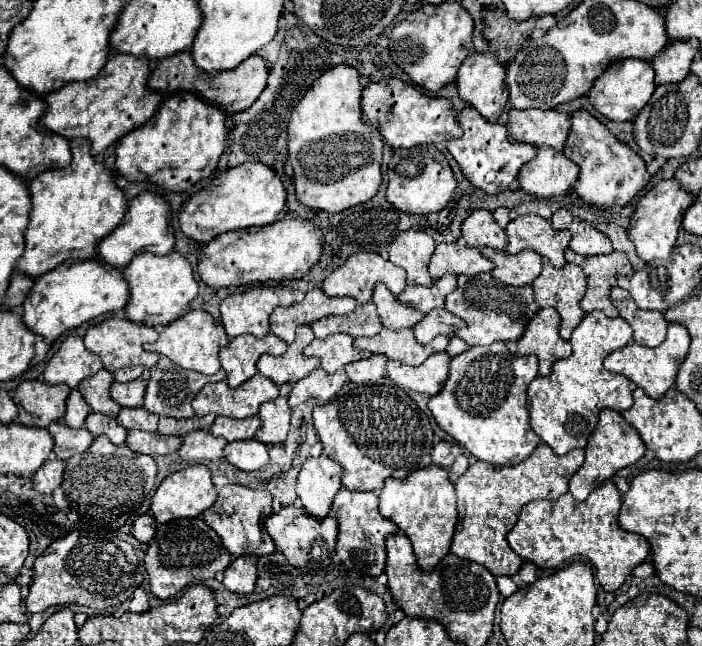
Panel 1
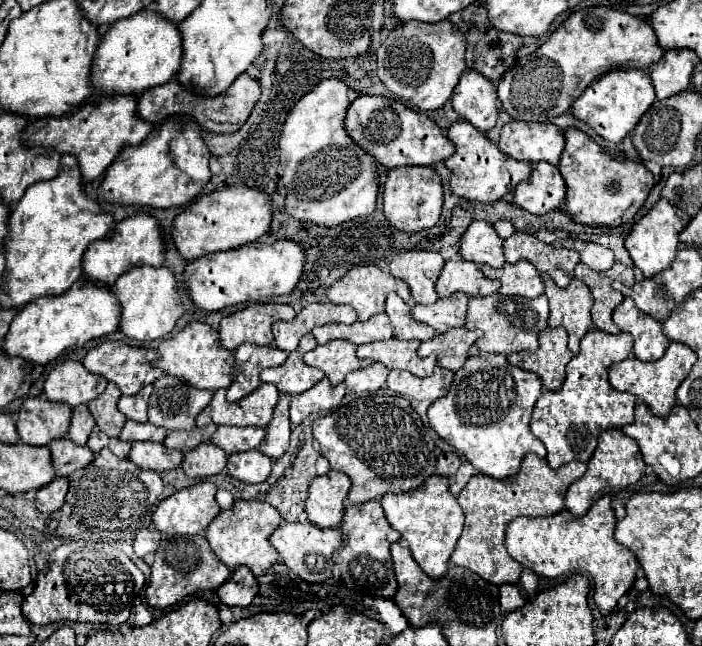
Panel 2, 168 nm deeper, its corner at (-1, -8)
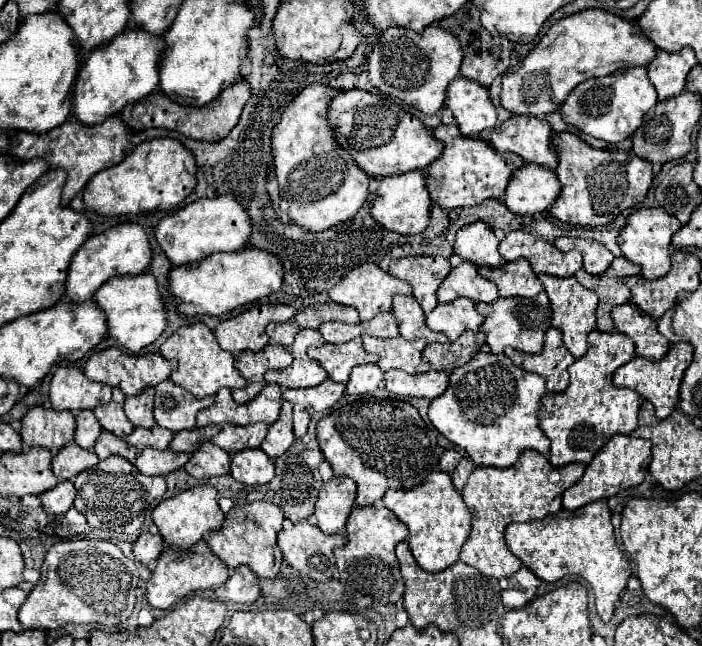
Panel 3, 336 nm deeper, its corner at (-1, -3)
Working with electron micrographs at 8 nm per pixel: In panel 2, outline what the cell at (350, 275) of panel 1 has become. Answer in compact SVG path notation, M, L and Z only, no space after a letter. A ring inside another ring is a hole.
M357 266L327 290L327 298L333 304L353 306L359 320L365 322L383 312L389 292L397 292L405 302L411 302L409 286L403 280L393 278L379 266Z

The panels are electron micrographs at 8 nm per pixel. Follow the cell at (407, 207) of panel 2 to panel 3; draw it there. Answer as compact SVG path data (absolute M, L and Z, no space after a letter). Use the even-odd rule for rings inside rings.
M409 171L403 175L389 175L381 179L381 185L377 189L377 195L373 199L371 215L391 231L397 231L401 235L415 235L427 229L429 225L429 213L431 213L431 195L427 191L427 181L423 171Z

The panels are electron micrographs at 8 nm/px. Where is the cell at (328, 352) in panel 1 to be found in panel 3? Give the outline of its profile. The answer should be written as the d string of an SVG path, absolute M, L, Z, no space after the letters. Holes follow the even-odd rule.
M355 337L341 345L325 343L317 349L309 349L309 357L319 361L319 365L327 371L327 375L333 381L341 381L341 383L347 383L347 377L355 365L377 363L377 355L365 353L361 345L361 337Z

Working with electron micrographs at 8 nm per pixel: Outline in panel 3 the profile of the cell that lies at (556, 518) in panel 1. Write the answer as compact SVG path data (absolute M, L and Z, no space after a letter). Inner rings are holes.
M605 499L593 501L577 511L561 509L559 513L547 515L539 521L511 523L505 529L505 541L515 557L519 557L523 565L539 579L557 581L563 575L587 579L595 591L595 607L599 617L603 621L613 617L615 603L631 577L631 561L617 545L611 509Z

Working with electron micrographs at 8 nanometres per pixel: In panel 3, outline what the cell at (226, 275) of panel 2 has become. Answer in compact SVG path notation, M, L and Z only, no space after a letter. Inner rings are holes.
M245 247L231 253L213 253L203 261L173 267L169 273L169 287L179 299L179 313L191 315L227 315L229 311L253 303L261 297L275 293L283 283L283 261L279 255L257 247Z

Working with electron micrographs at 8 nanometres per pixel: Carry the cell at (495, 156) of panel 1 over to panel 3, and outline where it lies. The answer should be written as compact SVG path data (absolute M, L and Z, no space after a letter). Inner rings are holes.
M439 125L437 129L433 129L433 135L443 141L445 149L441 157L427 167L425 179L431 199L445 209L471 207L485 199L499 199L513 173L523 167L521 157L517 157L515 153L501 153L493 149L491 143L465 137L461 135L457 125Z

